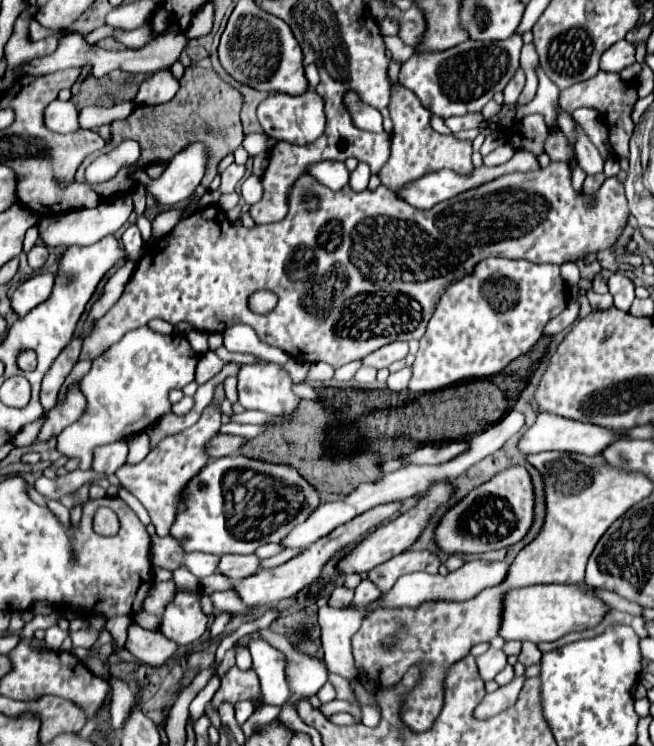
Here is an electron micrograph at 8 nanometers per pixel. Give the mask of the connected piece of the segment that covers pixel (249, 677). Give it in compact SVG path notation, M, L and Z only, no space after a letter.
M234 666L222 678L222 684L220 684L218 692L212 698L212 706L218 708L222 702L234 704L234 702L240 702L240 700L258 698L258 694L260 694L260 684L258 684L256 672L254 670L242 672Z

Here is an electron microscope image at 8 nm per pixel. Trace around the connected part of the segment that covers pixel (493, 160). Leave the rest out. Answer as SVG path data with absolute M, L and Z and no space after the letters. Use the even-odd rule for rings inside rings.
M500 146L500 148L496 148L494 152L490 152L490 154L484 158L484 166L498 166L498 164L502 164L502 162L508 162L512 154L514 154L512 146Z

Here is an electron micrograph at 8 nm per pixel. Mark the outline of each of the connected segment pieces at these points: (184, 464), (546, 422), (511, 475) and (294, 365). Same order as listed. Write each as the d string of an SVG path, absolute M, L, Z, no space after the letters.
M218 384L212 404L204 408L202 418L194 426L190 426L178 434L166 436L164 440L160 440L160 444L154 450L150 450L150 454L140 464L132 464L132 466L126 464L116 472L118 482L128 492L132 492L144 504L144 508L150 512L150 518L152 518L152 524L156 526L158 536L170 534L170 524L174 522L174 512L176 512L176 504L182 496L182 488L190 482L190 478L194 478L202 470L202 464L208 464L212 460L210 456L206 456L204 444L220 432L222 400L224 400L224 388L222 388L222 384Z
M538 414L536 422L522 434L516 448L522 454L536 454L536 452L544 452L544 450L560 450L560 452L578 452L578 454L594 456L594 454L600 454L602 448L606 448L606 444L614 442L616 438L618 436L612 430L606 430L602 426L596 426L596 424L578 422L578 420L562 418L556 414Z
M510 466L452 506L434 530L434 542L446 554L474 554L508 548L526 536L532 526L532 508L532 482L526 468Z
M288 360L286 364L282 364L282 368L288 372L288 376L290 376L290 380L294 382L294 384L302 384L304 380L306 380L306 376L308 376L308 364L302 364L302 362L296 362L296 360Z

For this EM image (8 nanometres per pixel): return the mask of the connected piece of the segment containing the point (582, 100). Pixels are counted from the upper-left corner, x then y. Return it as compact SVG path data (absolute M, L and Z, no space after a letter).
M600 70L590 80L584 80L582 84L574 84L568 90L562 90L558 102L568 112L574 112L576 108L592 108L592 110L600 112L600 116L608 128L608 134L610 134L612 152L616 154L616 158L628 158L628 142L630 142L632 130L634 130L634 124L630 120L630 112L632 112L636 100L638 100L638 90L630 88L628 82L624 82L620 78L620 74Z

